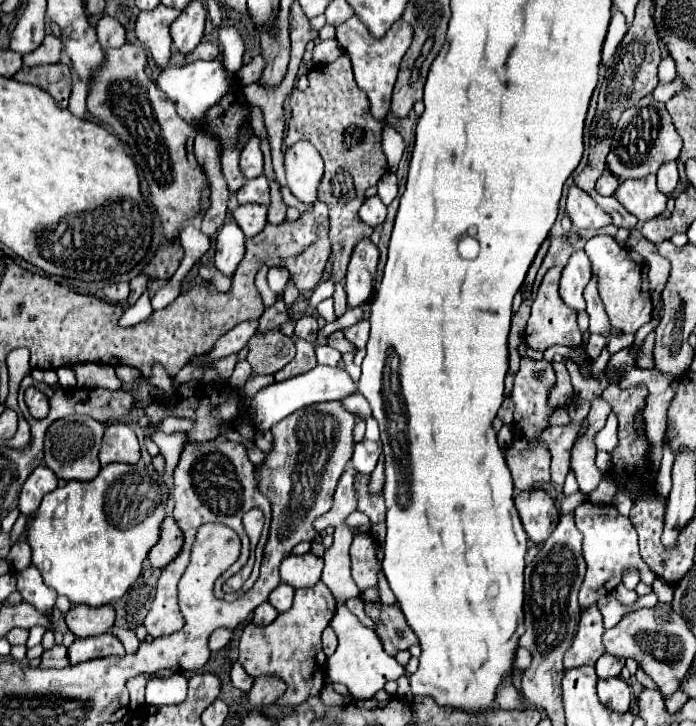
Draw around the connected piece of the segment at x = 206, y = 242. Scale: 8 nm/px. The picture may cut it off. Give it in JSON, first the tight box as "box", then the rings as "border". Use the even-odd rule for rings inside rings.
{"box":[180,224,210,272],"border":[[[188,224],[182,234],[180,234],[180,244],[184,248],[184,258],[182,258],[182,268],[186,266],[186,270],[190,272],[190,268],[198,262],[198,258],[202,258],[208,250],[210,250],[210,238],[204,236],[198,228],[194,228],[192,224]]]}

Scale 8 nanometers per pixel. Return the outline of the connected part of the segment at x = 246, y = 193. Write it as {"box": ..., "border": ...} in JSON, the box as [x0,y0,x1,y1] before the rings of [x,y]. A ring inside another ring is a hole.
{"box":[236,176,270,206],"border":[[[258,176],[258,178],[252,178],[248,180],[238,192],[236,192],[236,198],[238,198],[238,204],[264,204],[268,206],[270,204],[270,190],[268,190],[268,180],[266,176]]]}

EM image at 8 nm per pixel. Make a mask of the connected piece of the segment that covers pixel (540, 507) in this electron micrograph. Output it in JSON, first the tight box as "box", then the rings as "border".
{"box":[516,490,558,544],"border":[[[534,490],[532,494],[518,494],[516,508],[522,518],[522,526],[534,544],[546,542],[558,522],[558,508],[554,500],[544,490]]]}

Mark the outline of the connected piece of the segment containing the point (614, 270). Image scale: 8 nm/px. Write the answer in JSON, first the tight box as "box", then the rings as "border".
{"box":[584,236,652,332],"border":[[[594,236],[586,242],[586,248],[584,252],[588,254],[590,262],[592,262],[592,270],[596,270],[596,276],[600,278],[600,298],[604,302],[604,308],[606,308],[606,314],[610,318],[610,324],[616,332],[636,332],[640,326],[644,326],[646,322],[650,322],[652,318],[652,298],[650,298],[650,292],[648,292],[648,278],[646,278],[646,272],[642,272],[644,268],[644,260],[640,258],[640,254],[636,254],[634,250],[628,250],[628,248],[622,248],[618,246],[618,242],[612,238],[612,236]]]}

